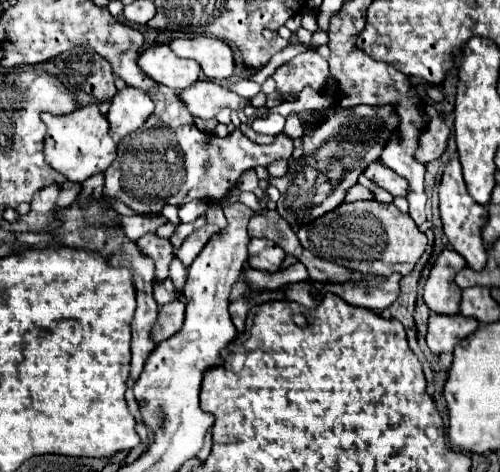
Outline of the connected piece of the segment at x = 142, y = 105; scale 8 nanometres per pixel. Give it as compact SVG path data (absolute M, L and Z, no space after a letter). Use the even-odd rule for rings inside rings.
M132 86L118 90L108 112L110 132L114 132L116 138L128 136L148 120L152 110L154 110L154 102L152 98L148 98L144 90Z

